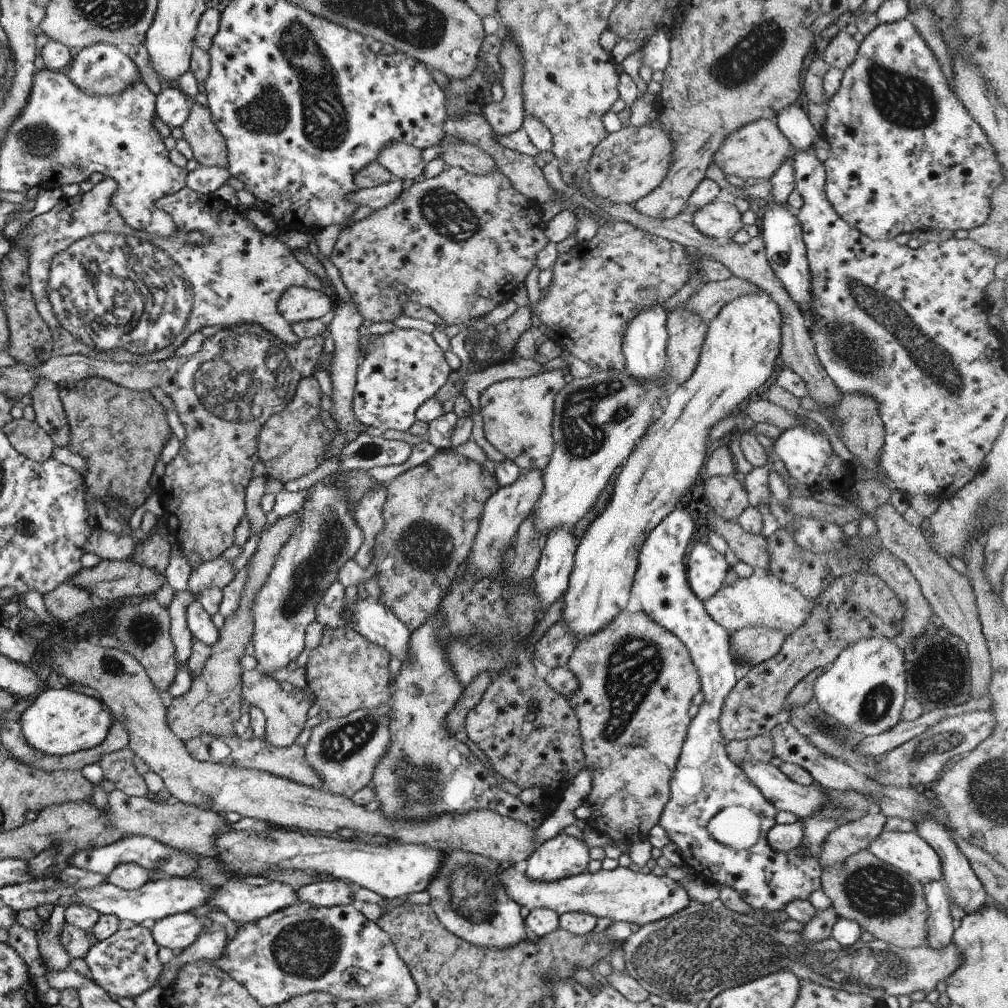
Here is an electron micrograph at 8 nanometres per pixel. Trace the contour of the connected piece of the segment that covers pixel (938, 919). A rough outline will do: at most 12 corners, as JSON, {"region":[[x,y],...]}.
{"region":[[939,882],[922,885],[927,904],[925,944],[952,942],[949,896]]}

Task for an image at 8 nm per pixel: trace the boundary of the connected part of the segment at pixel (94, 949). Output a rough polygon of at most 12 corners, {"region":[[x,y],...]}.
{"region":[[149,929],[117,930],[89,948],[90,979],[132,999],[162,971]]}

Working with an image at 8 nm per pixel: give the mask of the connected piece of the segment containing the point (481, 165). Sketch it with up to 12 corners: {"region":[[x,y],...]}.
{"region":[[463,141],[438,157],[474,175],[497,168],[489,154]]}

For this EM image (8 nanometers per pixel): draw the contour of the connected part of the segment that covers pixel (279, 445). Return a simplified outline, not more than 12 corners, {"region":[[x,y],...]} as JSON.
{"region":[[301,378],[259,429],[258,460],[285,484],[325,460],[321,390]]}

